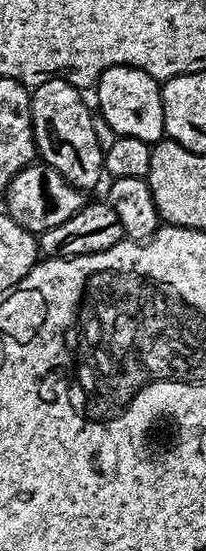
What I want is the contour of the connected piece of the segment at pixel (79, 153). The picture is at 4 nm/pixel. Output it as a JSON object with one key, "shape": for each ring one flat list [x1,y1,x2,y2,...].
{"shape":[[48,77,43,83,35,84,30,95,32,101,32,136,36,142,39,158,43,162,47,163,49,167,58,169,58,173,62,173,62,177,66,177,66,181,70,181,75,187,89,189,88,187,94,186,99,179,102,179,104,151,98,147,97,138,94,137,91,125,93,112,88,111,84,99,80,95,83,95,81,88,70,85,65,79]]}

